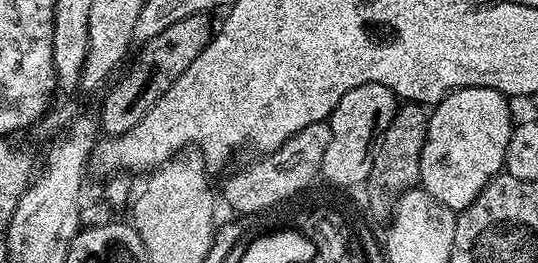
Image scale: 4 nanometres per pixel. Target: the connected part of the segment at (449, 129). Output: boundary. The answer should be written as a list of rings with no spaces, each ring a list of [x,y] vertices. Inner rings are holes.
[[[468,86],[462,90],[454,90],[446,94],[440,102],[432,107],[429,114],[427,140],[423,144],[421,153],[421,181],[420,185],[439,204],[460,212],[468,208],[479,196],[479,192],[491,179],[502,173],[505,165],[507,144],[511,140],[511,132],[515,125],[515,117],[509,111],[510,99],[497,90]]]

